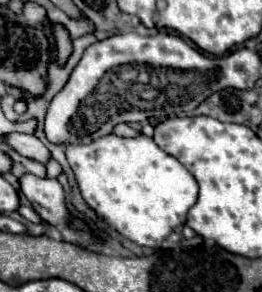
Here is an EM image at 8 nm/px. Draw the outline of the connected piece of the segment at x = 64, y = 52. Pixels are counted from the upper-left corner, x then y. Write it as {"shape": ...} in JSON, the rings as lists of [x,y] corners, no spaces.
{"shape":[[[55,26],[55,38],[57,38],[57,48],[53,52],[53,56],[59,58],[59,62],[65,62],[71,54],[71,42],[69,42],[69,34],[67,30],[63,30],[61,26]]]}

